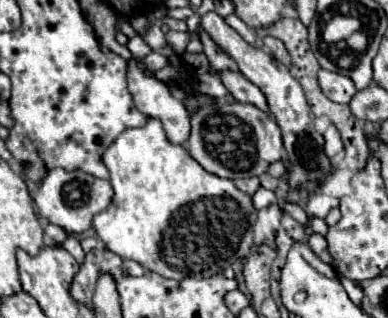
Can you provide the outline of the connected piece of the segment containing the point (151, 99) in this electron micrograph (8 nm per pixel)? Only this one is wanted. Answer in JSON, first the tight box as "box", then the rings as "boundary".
{"box":[126,60,190,144],"boundary":[[[128,60],[126,80],[136,108],[158,118],[174,144],[184,144],[190,134],[190,114],[186,106],[170,94],[170,88],[156,76],[148,76],[138,60]]]}

